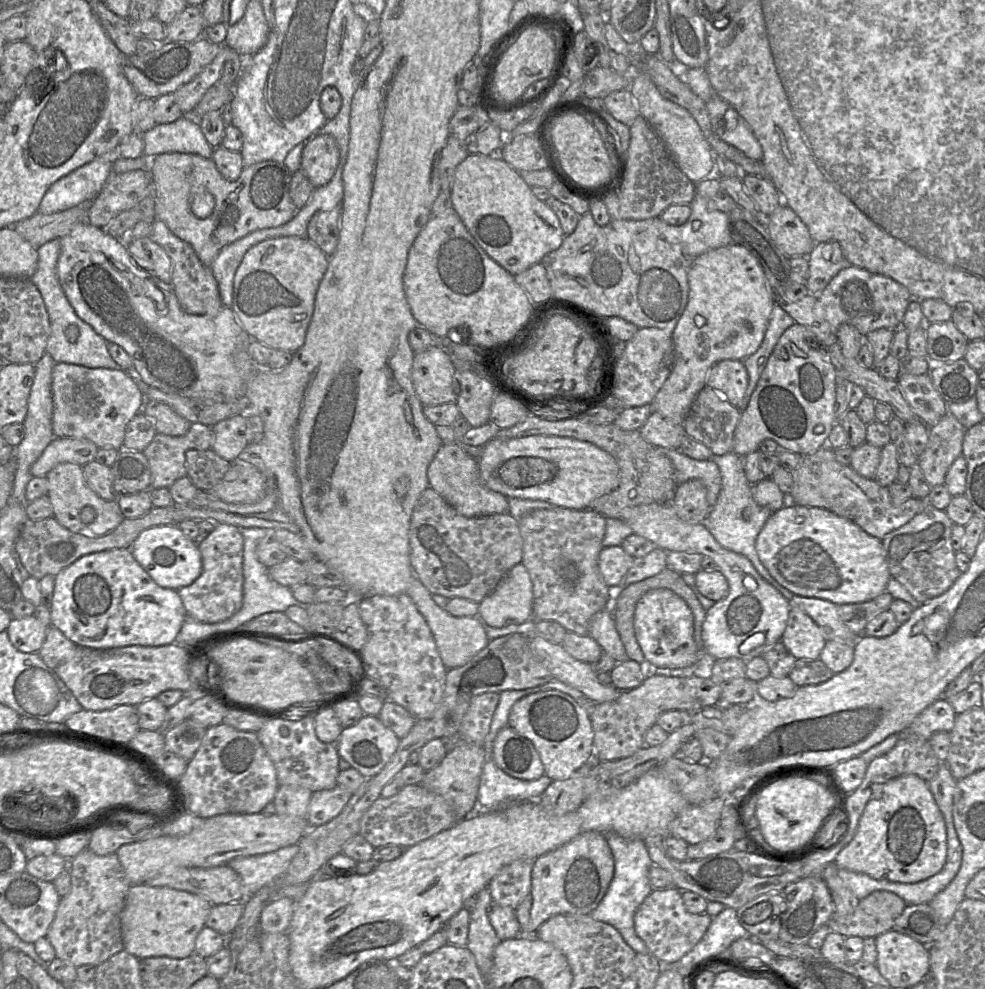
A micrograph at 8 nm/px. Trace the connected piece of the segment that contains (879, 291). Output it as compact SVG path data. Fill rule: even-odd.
M849 266L832 278L817 299L824 309L825 319L832 327L849 324L866 336L880 328L896 330L902 327L902 320L912 297L906 287L892 278Z

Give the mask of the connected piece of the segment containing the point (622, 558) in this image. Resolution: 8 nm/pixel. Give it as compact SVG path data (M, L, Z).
M621 546L602 548L598 556L598 565L604 583L614 591L620 589L633 560L634 557L627 554Z

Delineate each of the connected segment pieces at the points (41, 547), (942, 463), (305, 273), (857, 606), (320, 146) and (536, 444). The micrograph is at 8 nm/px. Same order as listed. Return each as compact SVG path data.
M177 504L164 508L154 507L139 518L125 518L115 530L99 537L87 537L73 533L63 527L54 517L38 521L27 520L15 543L15 551L30 576L40 580L46 575L56 577L61 570L69 567L83 556L117 548L131 549L134 541L144 530L156 526L178 525L184 520L184 513L177 507Z
M951 413L929 427L928 443L917 463L931 488L944 484L950 466L962 456L966 430Z
M286 236L266 239L251 247L237 268L234 276L231 308L245 333L271 349L294 353L305 341L311 321L316 293L327 271L329 257L306 236Z
M885 591L867 602L840 605L838 611L850 631L861 636L868 622L877 614L888 611L893 600L891 594Z
M315 134L305 142L300 169L317 188L334 176L340 161L336 139L330 134Z
M532 435L493 438L478 459L482 483L506 497L543 500L573 510L589 509L591 503L619 483L616 460L596 445L570 437Z

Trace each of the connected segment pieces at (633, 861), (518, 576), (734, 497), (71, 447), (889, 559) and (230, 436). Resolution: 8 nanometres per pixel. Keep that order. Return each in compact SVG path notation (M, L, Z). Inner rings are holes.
M613 832L604 834L614 858L614 876L603 899L589 915L597 921L612 925L636 953L648 954L650 953L648 947L636 934L634 915L653 890L648 878L648 870L653 862L642 839L626 838Z
M519 563L512 567L497 586L479 603L478 617L496 628L521 624L532 618L533 586L526 567Z
M730 452L724 455L712 455L711 460L718 466L721 472L722 488L716 504L711 508L704 523L716 541L725 549L745 556L751 561L757 572L787 600L791 600L794 594L781 586L762 564L756 551L756 539L765 523L773 513L766 507L758 505L752 496L753 485L747 480L744 471L743 457ZM745 507L752 509L752 518L745 521L742 518L742 511Z
M54 438L41 456L32 464L32 477L44 477L61 463L84 466L95 460L99 448L90 440Z
M926 502L922 512L915 515L902 527L887 534L882 540L882 547L891 577L901 583L911 596L921 604L945 593L961 575L955 562L956 552L951 545L953 525L945 511L939 510Z
M237 414L212 427L214 442L212 450L229 462L238 461L238 456L249 444L247 440L247 416Z

